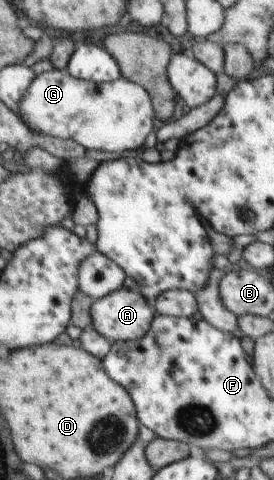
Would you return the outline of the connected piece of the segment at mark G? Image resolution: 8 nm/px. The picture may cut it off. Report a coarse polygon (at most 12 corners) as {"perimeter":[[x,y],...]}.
{"perimeter":[[55,67],[17,117],[37,135],[122,155],[144,146],[149,92]]}

